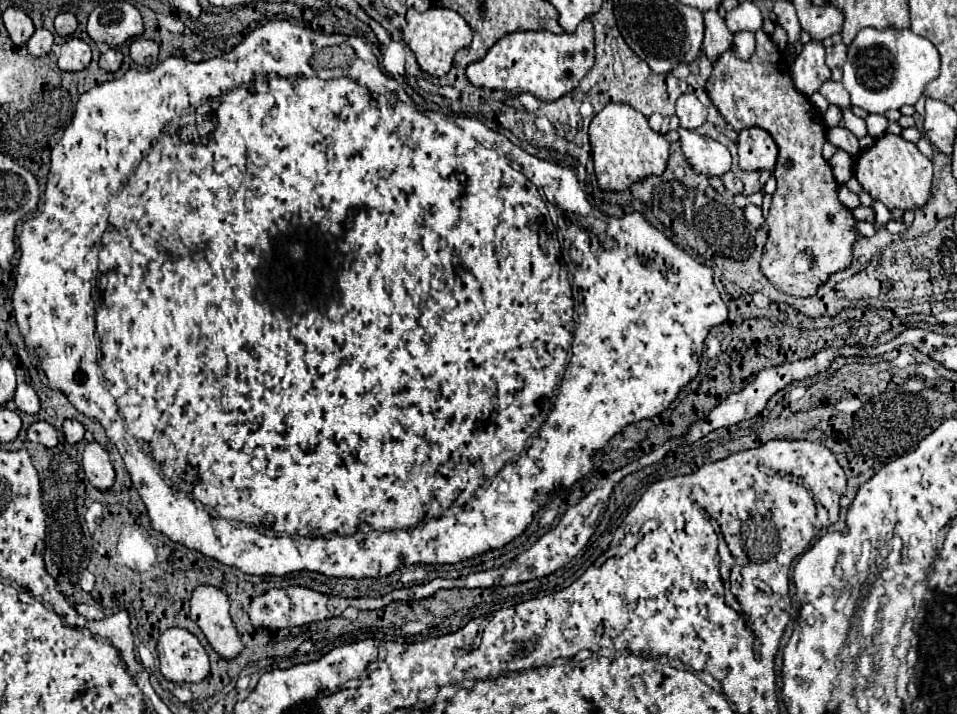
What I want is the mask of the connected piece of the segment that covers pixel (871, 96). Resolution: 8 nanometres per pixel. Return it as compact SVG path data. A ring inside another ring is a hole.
M862 28L848 46L848 60L842 66L842 72L842 84L854 106L864 108L866 112L884 114L892 108L902 108L906 104L914 106L918 102L926 84L940 74L940 54L928 38L918 36L912 30Z

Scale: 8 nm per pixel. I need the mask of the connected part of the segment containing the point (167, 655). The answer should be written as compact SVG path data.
M170 628L158 640L160 672L172 682L200 682L210 672L210 660L200 640L184 628Z

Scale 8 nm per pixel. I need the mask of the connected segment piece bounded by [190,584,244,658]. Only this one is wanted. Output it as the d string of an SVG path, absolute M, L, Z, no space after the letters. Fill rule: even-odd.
M196 586L190 598L190 618L202 628L212 648L222 658L234 658L242 652L242 642L228 614L228 594L216 586Z

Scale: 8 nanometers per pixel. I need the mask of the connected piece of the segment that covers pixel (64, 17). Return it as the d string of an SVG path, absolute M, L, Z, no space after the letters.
M70 12L58 14L58 16L56 16L56 20L54 20L54 28L56 28L58 36L64 36L64 38L72 36L72 34L74 34L74 30L76 30L76 26L78 26L76 16L74 16L74 14L70 14Z

